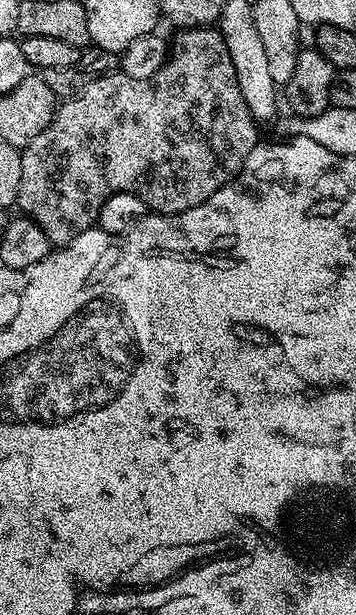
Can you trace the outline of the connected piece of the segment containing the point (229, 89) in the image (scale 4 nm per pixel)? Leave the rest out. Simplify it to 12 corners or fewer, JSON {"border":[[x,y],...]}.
{"border":[[219,30],[103,74],[21,149],[53,247],[130,192],[186,212],[257,146]]}

